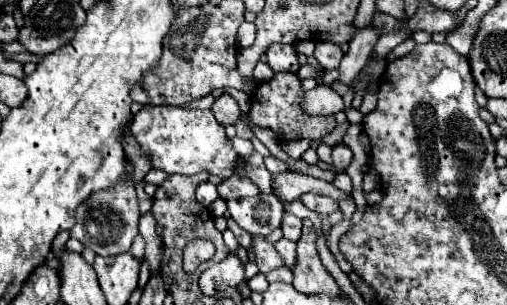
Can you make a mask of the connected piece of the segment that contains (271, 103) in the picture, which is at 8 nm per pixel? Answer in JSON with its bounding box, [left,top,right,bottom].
[250,71,336,141]

